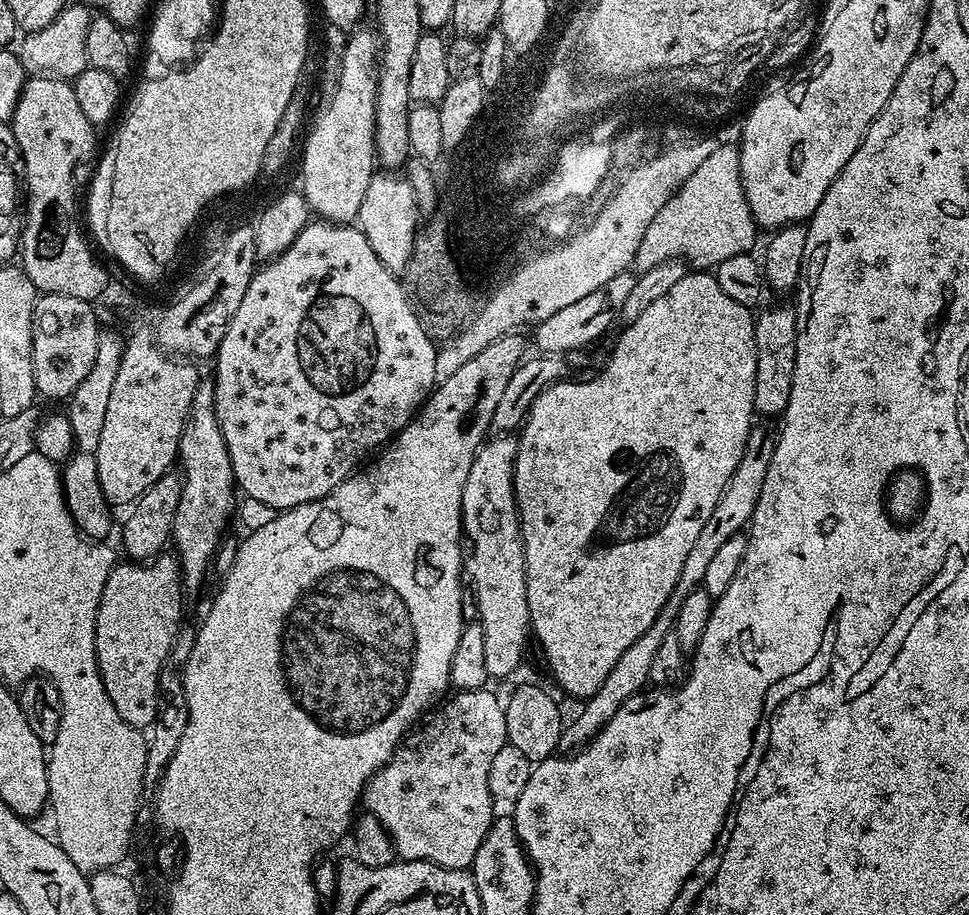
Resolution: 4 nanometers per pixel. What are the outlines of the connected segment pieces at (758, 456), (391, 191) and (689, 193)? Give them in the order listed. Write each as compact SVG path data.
M753 427L746 442L746 450L738 462L738 470L734 470L734 474L730 474L730 482L726 482L726 486L722 490L722 498L718 498L718 506L714 506L710 518L706 518L706 526L702 526L702 531L699 532L698 539L694 542L690 554L686 554L686 563L682 565L682 574L678 574L678 586L674 586L666 606L660 611L658 618L650 626L650 630L646 630L646 634L642 634L642 638L638 638L626 648L626 654L622 654L622 658L618 658L618 662L614 662L614 670L610 670L610 674L606 674L606 682L602 682L602 686L598 686L594 695L583 701L581 708L584 709L577 714L576 721L569 728L567 725L563 729L562 740L565 745L567 743L576 744L572 746L587 744L592 737L598 735L602 726L606 726L606 722L610 722L610 718L614 718L614 714L620 709L622 702L629 700L649 683L650 666L654 657L661 655L663 648L660 647L663 646L664 639L667 636L669 639L670 633L673 631L676 615L682 602L688 594L703 585L706 570L714 558L714 553L729 538L734 538L734 534L744 532L749 527L754 510L758 506L758 498L762 494L762 482L766 482L766 470L770 470L770 458L776 449L776 442L777 437L774 435L773 429L771 432L768 428Z
M373 175L370 186L366 186L366 194L362 197L362 206L358 206L355 223L360 232L366 234L366 242L370 242L370 250L378 254L378 262L382 262L386 270L400 274L410 262L417 231L422 224L422 215L418 202L415 201L410 180L407 178L399 180L396 176L399 175Z
M720 142L714 154L710 154L710 158L706 158L706 162L702 162L702 166L698 166L698 170L694 170L694 174L690 174L683 186L668 199L666 206L654 214L654 222L650 222L646 234L642 234L634 264L640 272L646 272L667 260L683 258L693 269L712 270L717 264L726 262L726 258L734 258L734 254L751 253L756 244L756 232L756 219L750 214L744 188L740 185L740 149L735 143Z

